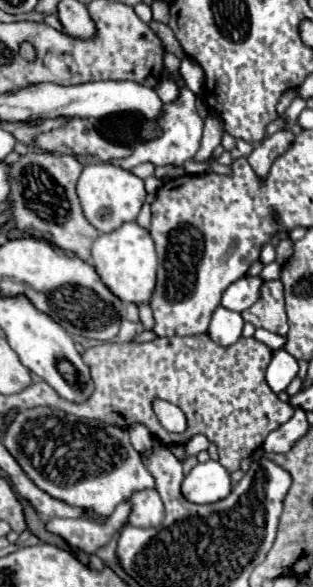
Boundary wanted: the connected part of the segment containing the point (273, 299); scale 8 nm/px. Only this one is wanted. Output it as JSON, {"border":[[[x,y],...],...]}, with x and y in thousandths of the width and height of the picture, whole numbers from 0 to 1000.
{"border":[[[840,479],[827,509],[783,530],[770,530],[776,543],[808,550],[815,557],[847,557],[872,567],[917,564],[917,537],[904,513],[904,486],[898,479]]]}

